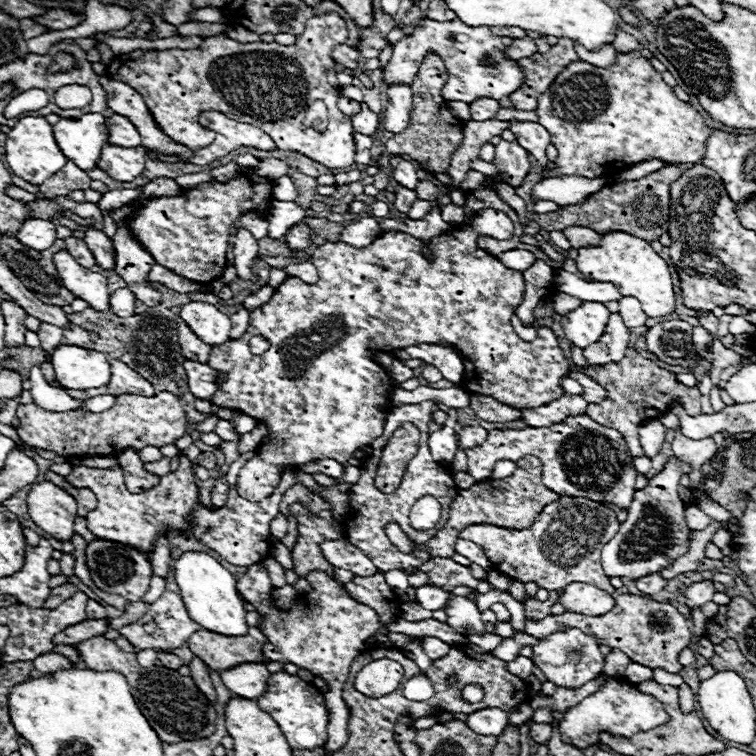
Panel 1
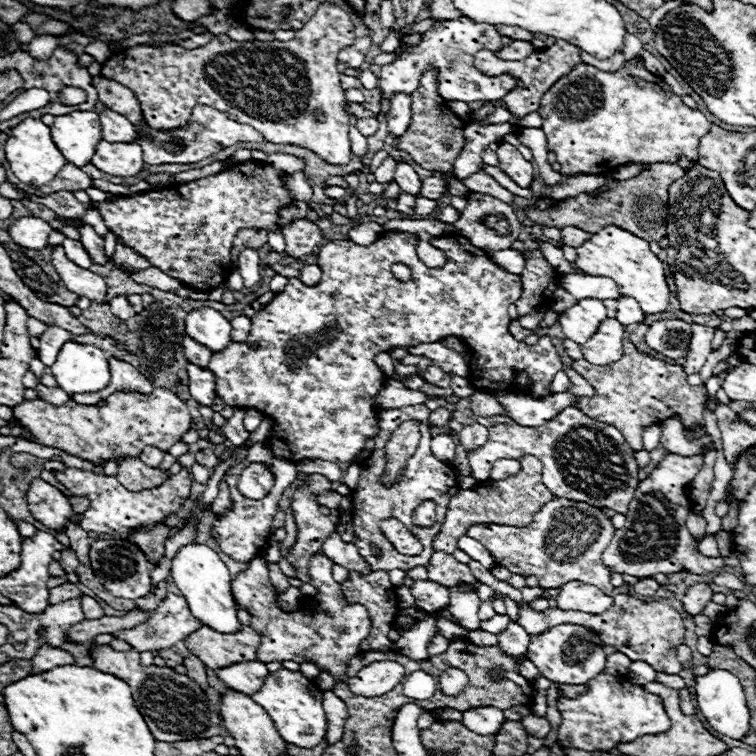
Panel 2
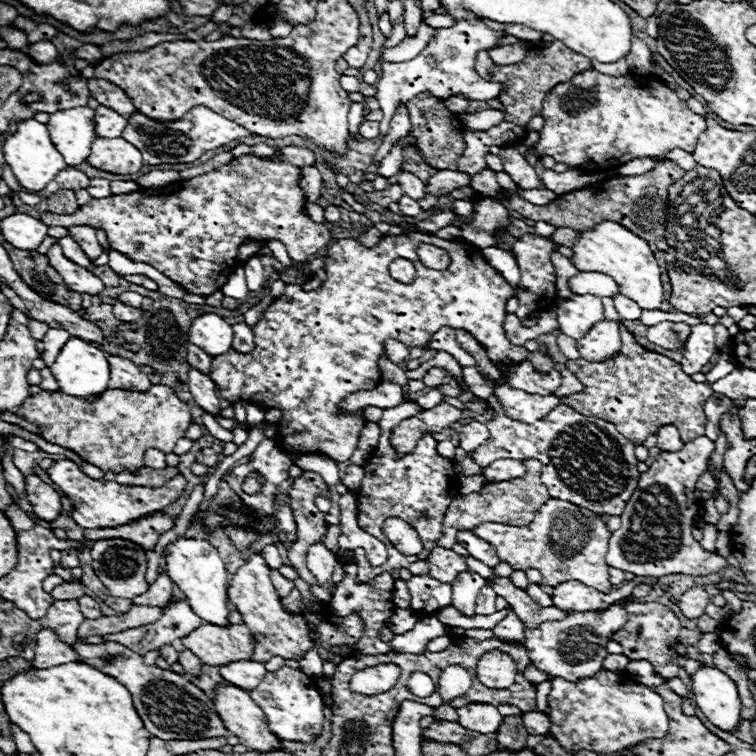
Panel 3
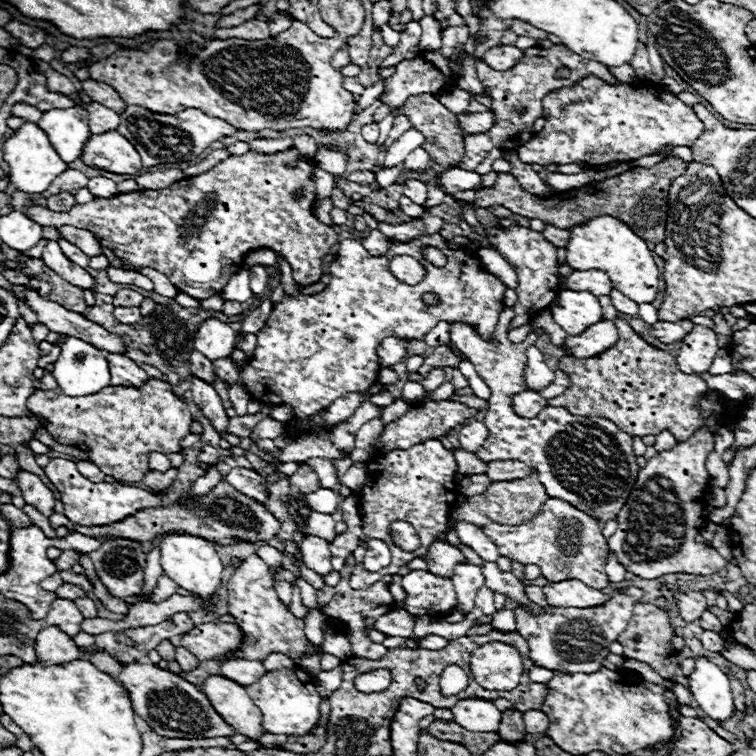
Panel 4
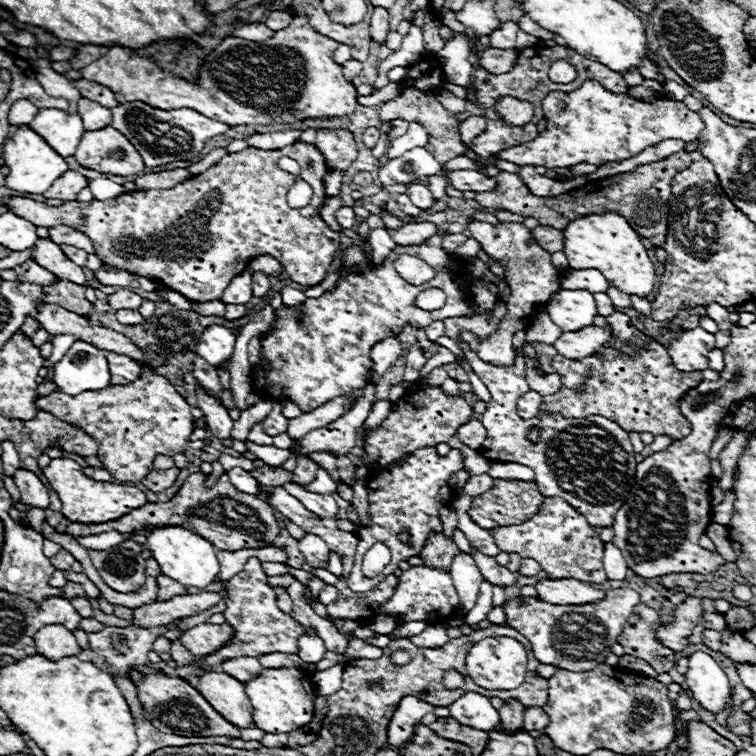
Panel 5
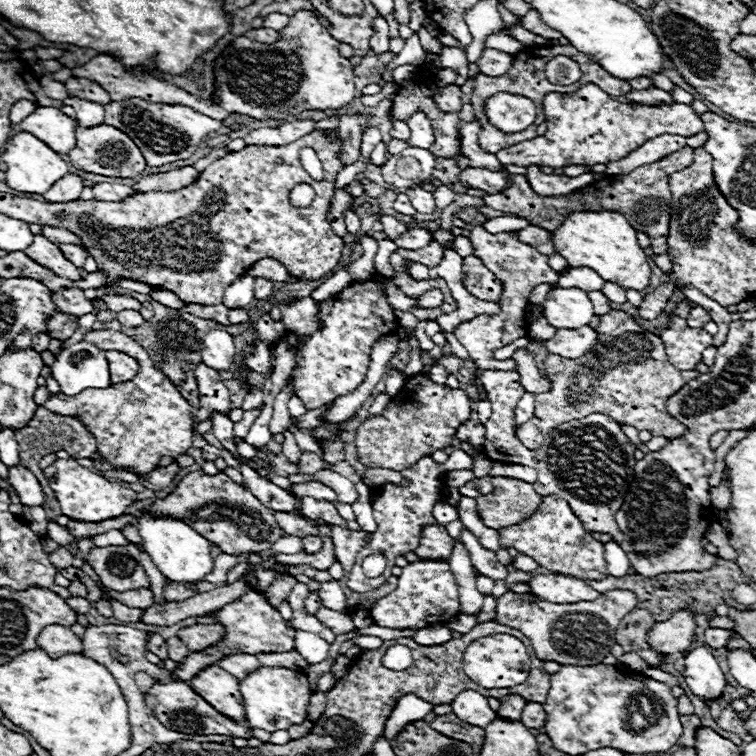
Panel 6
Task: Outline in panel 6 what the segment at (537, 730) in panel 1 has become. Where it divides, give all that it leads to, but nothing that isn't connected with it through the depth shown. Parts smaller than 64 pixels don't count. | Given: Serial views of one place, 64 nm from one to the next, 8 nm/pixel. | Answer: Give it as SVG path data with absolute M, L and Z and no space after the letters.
M528 702L528 704L524 706L524 710L522 710L522 718L520 718L520 720L522 720L524 726L528 726L528 728L540 728L540 726L546 724L546 712L544 712L542 704L538 704L538 702Z

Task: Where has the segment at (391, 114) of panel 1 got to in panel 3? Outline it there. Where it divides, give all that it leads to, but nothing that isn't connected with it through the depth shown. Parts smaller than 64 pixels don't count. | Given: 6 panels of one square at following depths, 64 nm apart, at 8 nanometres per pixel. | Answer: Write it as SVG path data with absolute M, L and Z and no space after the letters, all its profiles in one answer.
M402 104L402 106L396 110L396 114L394 114L394 118L392 118L392 122L390 122L390 132L388 132L388 136L384 138L382 146L378 148L376 162L380 162L380 160L390 152L392 144L394 144L398 138L402 138L404 134L408 134L408 132L410 132L410 116L408 116L408 110L406 110L406 104Z

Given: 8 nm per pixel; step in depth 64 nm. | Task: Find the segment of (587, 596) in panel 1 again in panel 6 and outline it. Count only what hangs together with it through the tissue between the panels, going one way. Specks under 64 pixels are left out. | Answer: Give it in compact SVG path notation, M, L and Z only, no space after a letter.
M534 574L528 586L534 596L554 604L594 600L600 596L600 592L592 590L584 580L564 574Z

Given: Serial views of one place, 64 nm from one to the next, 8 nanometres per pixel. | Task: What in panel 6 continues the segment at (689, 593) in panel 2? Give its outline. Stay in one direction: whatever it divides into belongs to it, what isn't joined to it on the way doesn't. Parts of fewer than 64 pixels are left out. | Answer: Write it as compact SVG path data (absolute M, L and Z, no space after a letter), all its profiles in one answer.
M678 610L672 614L672 618L656 622L648 630L648 644L652 644L658 654L682 652L692 644L694 628L694 616L686 610Z

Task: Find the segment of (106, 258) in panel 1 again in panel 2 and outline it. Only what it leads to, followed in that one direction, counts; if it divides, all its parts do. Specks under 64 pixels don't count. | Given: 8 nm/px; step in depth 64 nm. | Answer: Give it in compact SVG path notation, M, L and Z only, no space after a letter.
M84 224L84 226L78 226L76 228L80 232L80 244L88 250L90 258L96 262L96 264L106 264L106 256L104 256L104 238L100 238L94 228L90 224Z

